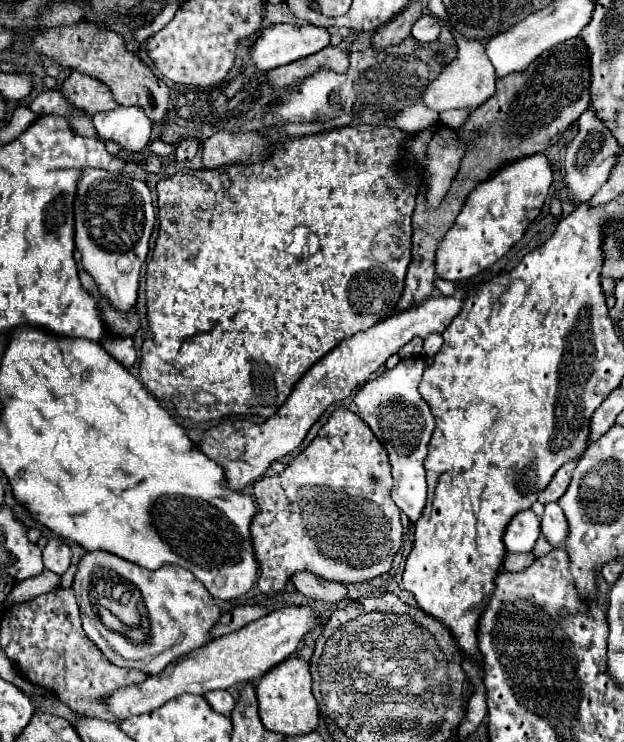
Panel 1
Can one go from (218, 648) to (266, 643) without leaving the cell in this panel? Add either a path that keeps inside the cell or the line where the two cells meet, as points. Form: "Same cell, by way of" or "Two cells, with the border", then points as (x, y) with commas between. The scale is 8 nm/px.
Same cell, by way of (242, 643)

